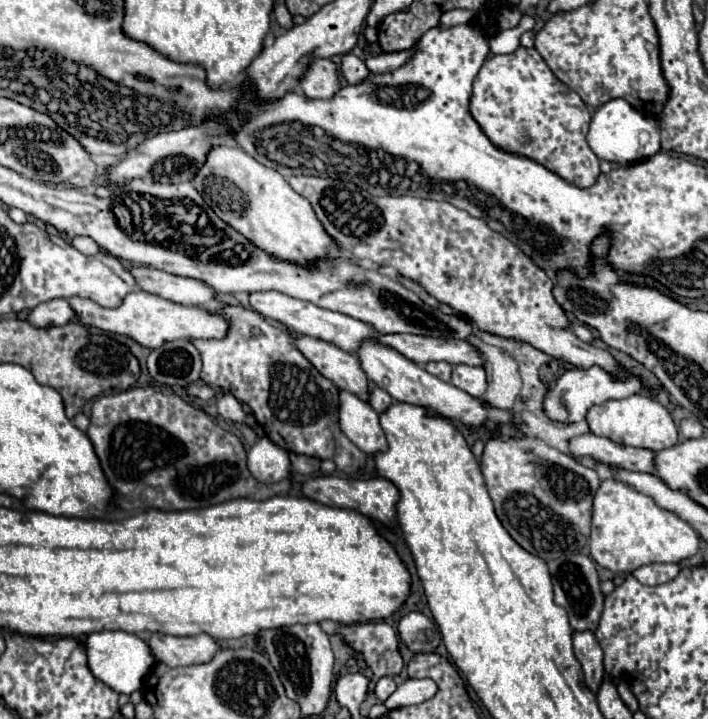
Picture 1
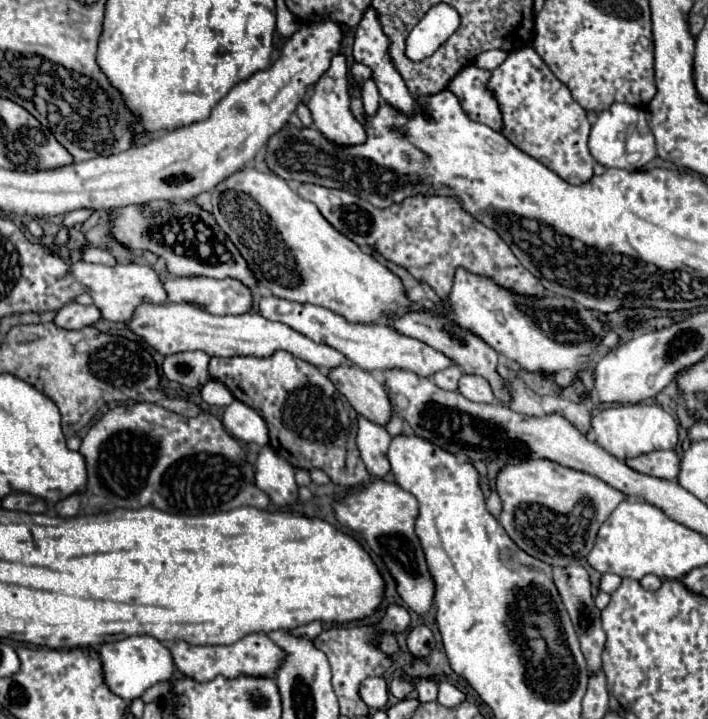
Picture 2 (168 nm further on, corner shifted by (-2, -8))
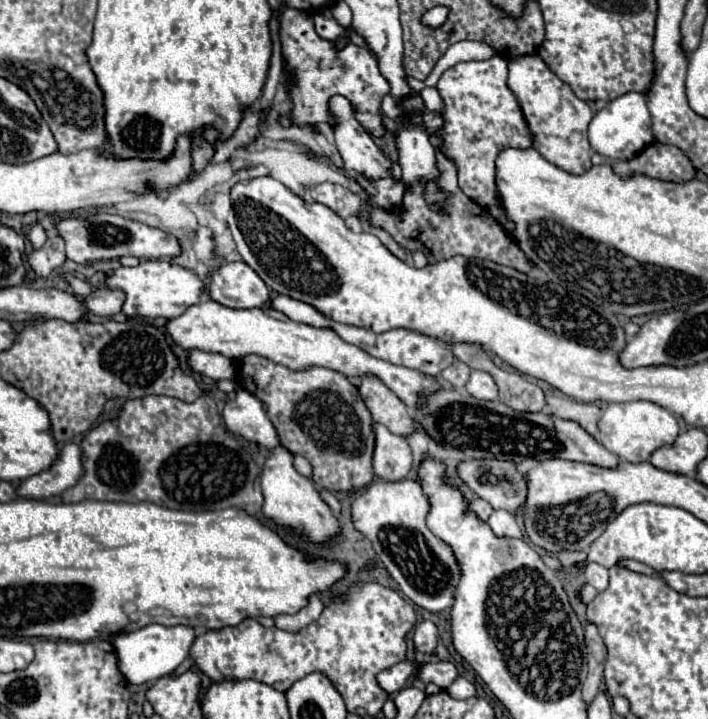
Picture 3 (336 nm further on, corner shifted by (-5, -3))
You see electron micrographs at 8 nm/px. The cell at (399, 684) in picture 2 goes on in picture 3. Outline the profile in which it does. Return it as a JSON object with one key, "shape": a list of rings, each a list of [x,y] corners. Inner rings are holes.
{"shape":[[[440,661],[440,663],[426,663],[422,665],[418,677],[424,681],[424,683],[436,683],[440,689],[448,689],[456,677],[458,677],[458,669],[454,663],[450,661]]]}

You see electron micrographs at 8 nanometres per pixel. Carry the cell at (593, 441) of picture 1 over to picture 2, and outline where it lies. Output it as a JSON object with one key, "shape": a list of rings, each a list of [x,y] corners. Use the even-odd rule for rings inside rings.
{"shape":[[[675,450],[649,452],[637,458],[627,458],[625,464],[641,474],[649,474],[665,480],[675,480],[679,474],[679,454]]]}

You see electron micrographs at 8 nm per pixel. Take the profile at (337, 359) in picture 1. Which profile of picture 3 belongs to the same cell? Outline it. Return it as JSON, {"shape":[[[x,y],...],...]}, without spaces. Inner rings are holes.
{"shape":[[[372,375],[360,377],[358,391],[362,399],[366,399],[366,407],[370,407],[370,413],[376,423],[388,427],[394,435],[400,437],[408,437],[416,431],[408,407],[382,381]]]}

